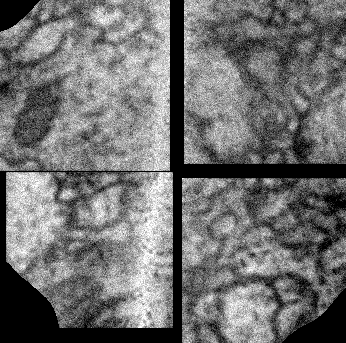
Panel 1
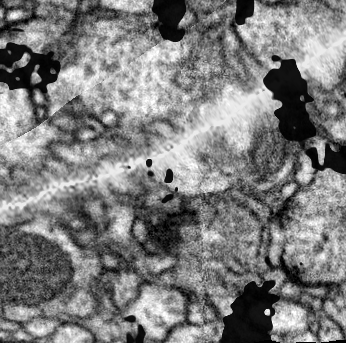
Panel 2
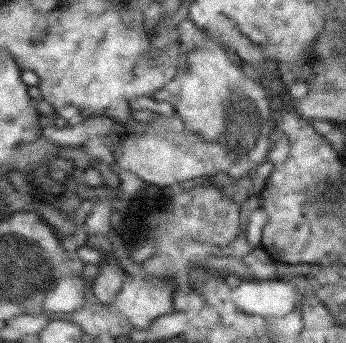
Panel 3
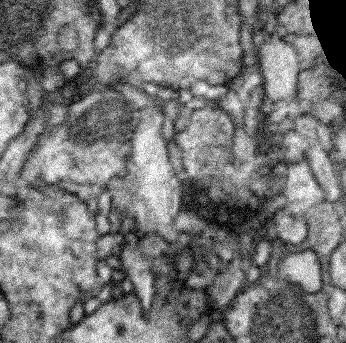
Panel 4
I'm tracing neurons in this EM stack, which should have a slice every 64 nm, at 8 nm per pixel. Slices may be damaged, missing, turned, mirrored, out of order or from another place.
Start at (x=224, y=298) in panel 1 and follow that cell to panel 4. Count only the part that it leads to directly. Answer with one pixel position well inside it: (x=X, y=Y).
(x=302, y=190)

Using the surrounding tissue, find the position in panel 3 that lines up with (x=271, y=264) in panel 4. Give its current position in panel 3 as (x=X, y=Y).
(x=77, y=264)

